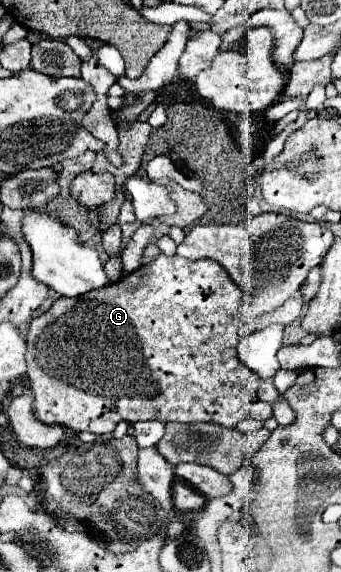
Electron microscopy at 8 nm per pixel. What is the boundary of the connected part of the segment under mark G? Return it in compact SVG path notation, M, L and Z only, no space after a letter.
M159 255L153 263L139 267L137 271L129 273L127 279L121 279L117 283L111 283L103 289L95 289L89 291L81 297L59 297L53 307L35 317L29 325L27 331L27 377L31 381L31 389L35 395L35 415L43 421L43 423L57 423L57 425L65 425L73 431L89 431L89 433L113 433L115 425L119 421L129 421L129 423L137 423L137 421L179 421L179 423L199 423L199 421L211 421L223 427L237 427L241 419L245 419L253 407L253 403L257 401L257 385L259 385L259 377L241 363L241 359L237 357L237 343L239 339L243 339L243 335L249 335L251 331L257 331L259 327L267 327L271 323L279 323L283 327L293 325L301 315L303 315L303 289L305 285L301 285L287 301L283 307L279 307L275 313L267 313L267 315L259 315L253 321L245 321L241 319L241 305L243 305L243 289L235 287L235 283L231 283L231 277L227 275L227 271L223 271L223 267L219 267L219 263L215 263L215 259L183 259L179 255L167 257L167 255Z

